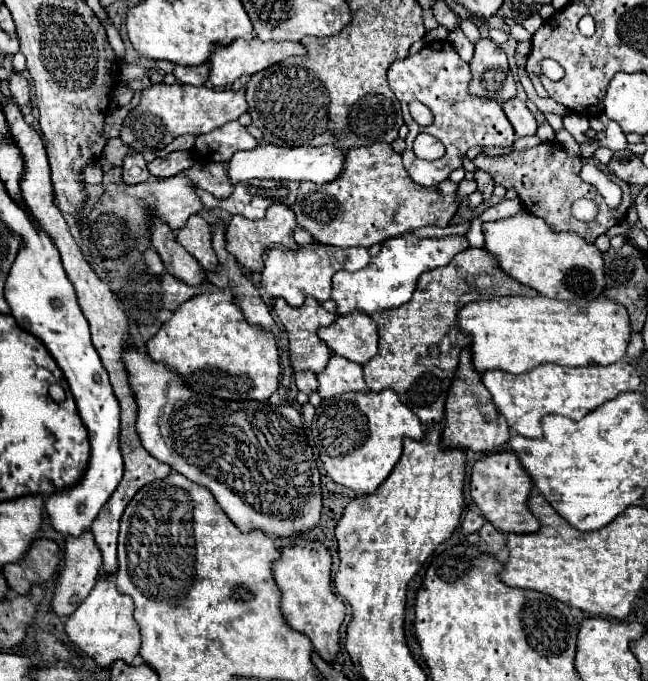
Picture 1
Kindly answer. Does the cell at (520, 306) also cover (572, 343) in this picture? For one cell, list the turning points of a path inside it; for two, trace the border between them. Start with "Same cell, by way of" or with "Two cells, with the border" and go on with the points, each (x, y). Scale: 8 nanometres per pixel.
Same cell, by way of (550, 318), (564, 320)

